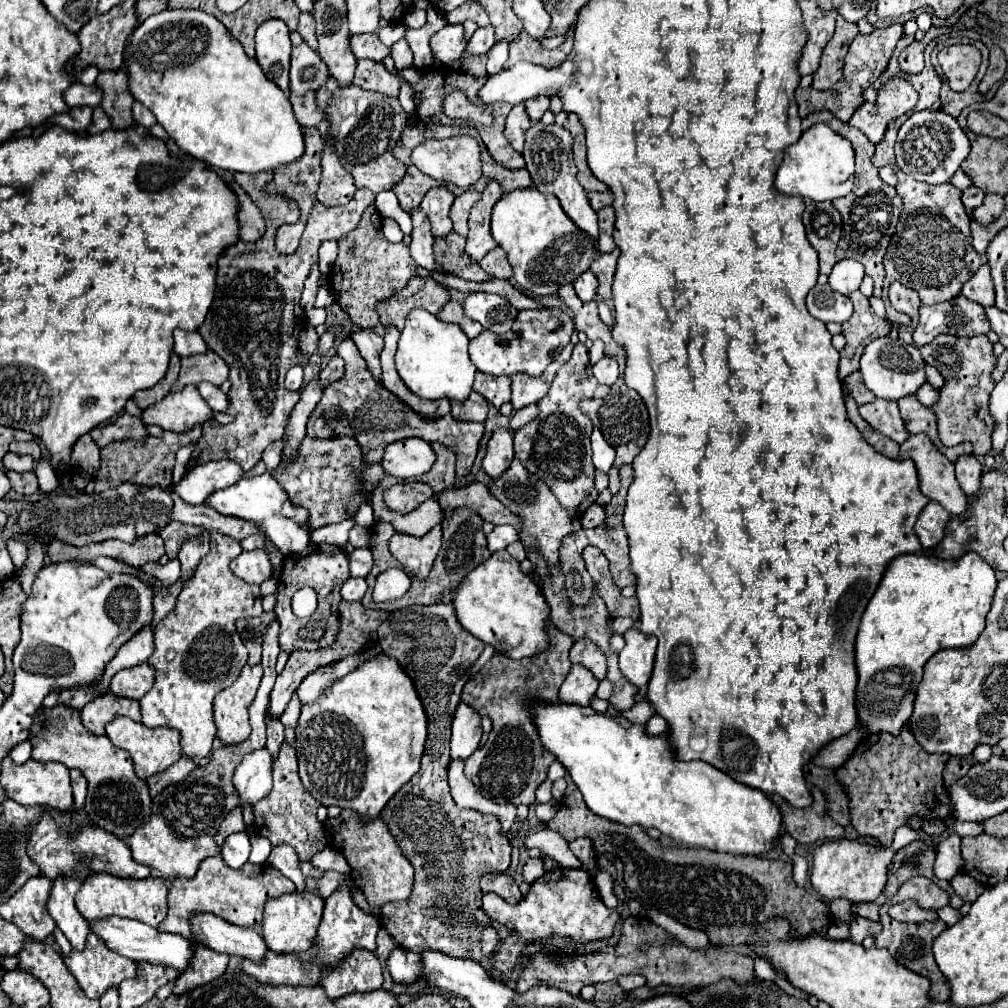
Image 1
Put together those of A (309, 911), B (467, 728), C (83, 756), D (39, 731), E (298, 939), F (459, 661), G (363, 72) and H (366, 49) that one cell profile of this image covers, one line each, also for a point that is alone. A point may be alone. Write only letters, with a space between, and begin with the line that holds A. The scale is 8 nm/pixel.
A E
B
C D
F
G
H

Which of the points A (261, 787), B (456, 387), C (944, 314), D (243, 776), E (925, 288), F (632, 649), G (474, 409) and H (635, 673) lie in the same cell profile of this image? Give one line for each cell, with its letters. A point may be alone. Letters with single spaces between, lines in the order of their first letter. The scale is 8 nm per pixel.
A D
B
C
E
F H
G

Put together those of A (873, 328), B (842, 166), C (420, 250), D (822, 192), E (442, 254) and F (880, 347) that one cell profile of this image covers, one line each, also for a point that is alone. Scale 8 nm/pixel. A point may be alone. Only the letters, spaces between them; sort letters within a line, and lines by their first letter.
A
B D
C
E
F

